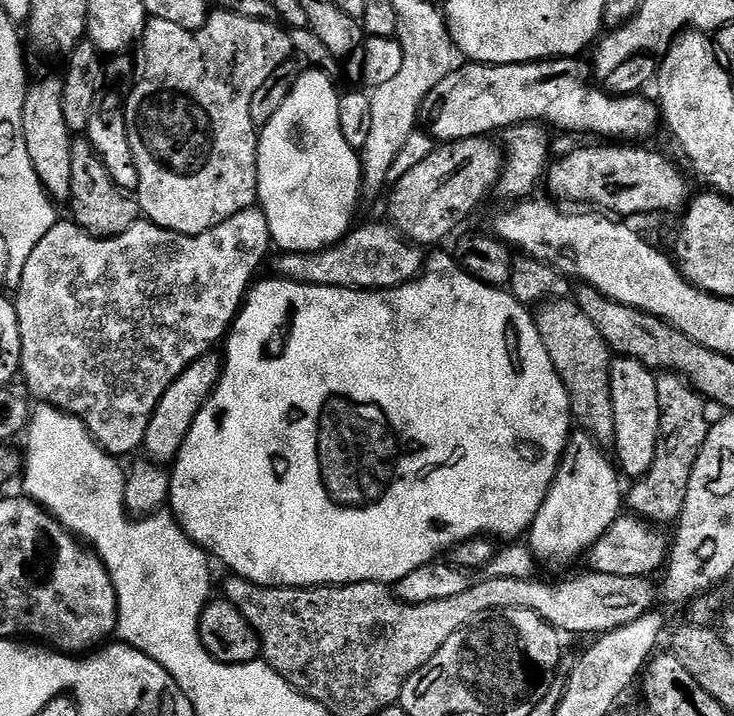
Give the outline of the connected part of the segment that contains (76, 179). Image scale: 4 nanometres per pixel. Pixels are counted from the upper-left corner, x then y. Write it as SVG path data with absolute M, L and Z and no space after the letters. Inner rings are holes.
M76 138L72 141L70 186L72 187L71 219L92 236L97 238L121 236L141 219L139 199L133 198L116 185L114 178L110 178L110 170L106 170L102 158L93 150L92 143L86 138Z

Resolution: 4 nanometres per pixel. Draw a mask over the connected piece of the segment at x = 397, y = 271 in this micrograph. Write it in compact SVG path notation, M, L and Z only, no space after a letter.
M368 224L365 228L353 227L352 231L320 252L281 251L276 261L271 261L277 277L299 284L359 288L361 292L377 292L380 288L397 288L421 275L425 253L411 240L400 235L395 228L384 224Z

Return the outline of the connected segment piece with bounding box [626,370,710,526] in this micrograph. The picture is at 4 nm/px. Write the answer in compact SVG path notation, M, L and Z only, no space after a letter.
M661 371L656 378L658 386L658 410L660 411L660 433L658 446L654 450L654 462L650 470L635 481L632 489L627 489L626 504L633 513L642 520L657 526L671 525L679 521L686 490L690 486L690 474L694 470L694 462L698 462L698 454L708 437L710 419L704 413L706 401L683 376L674 372Z

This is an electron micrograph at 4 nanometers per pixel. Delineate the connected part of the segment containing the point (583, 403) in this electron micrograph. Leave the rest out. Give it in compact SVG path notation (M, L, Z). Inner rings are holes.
M575 299L549 300L539 305L534 319L546 346L546 354L550 354L550 362L554 362L554 370L558 370L558 378L568 391L575 427L594 438L601 448L611 449L616 442L614 404L610 390L610 370L614 359L612 349L602 334L598 334L598 326L586 318Z

